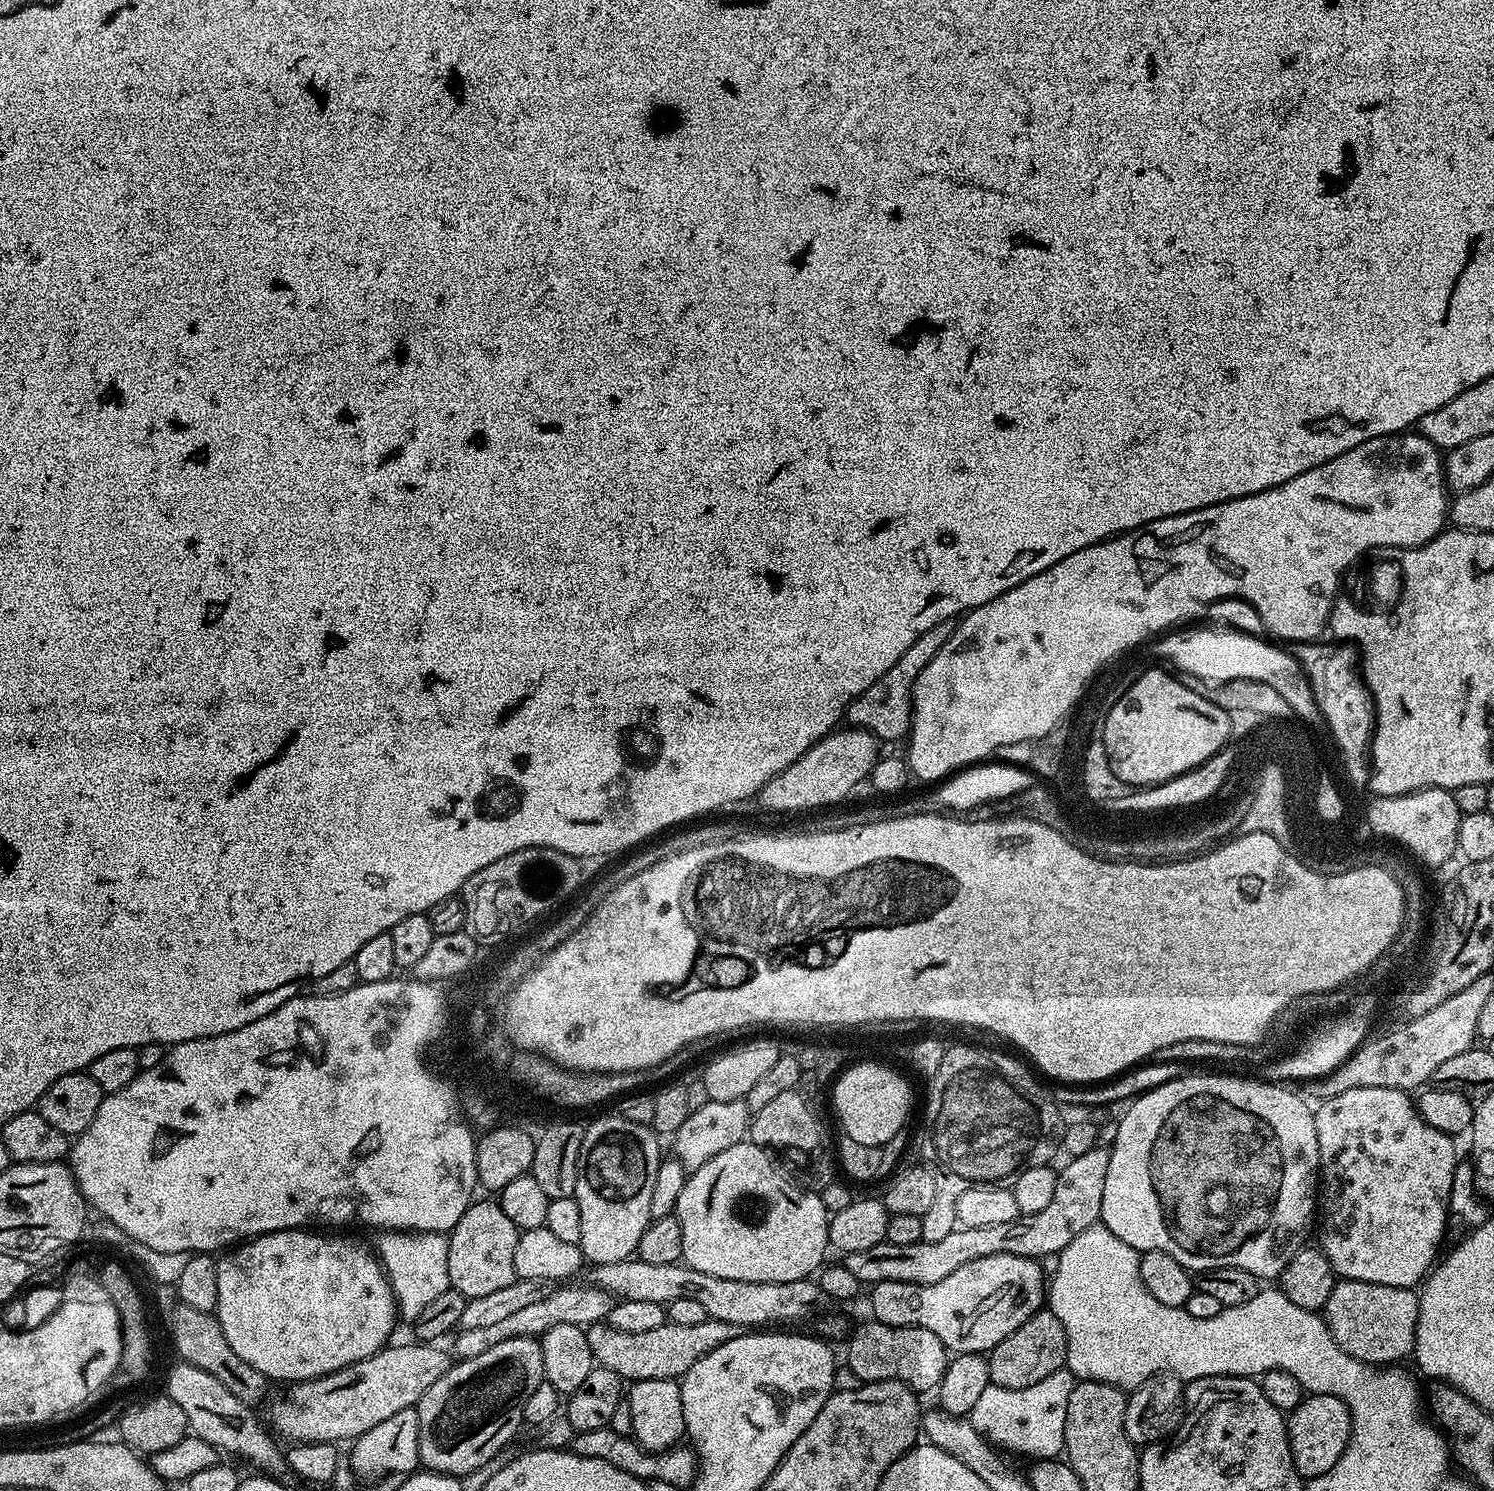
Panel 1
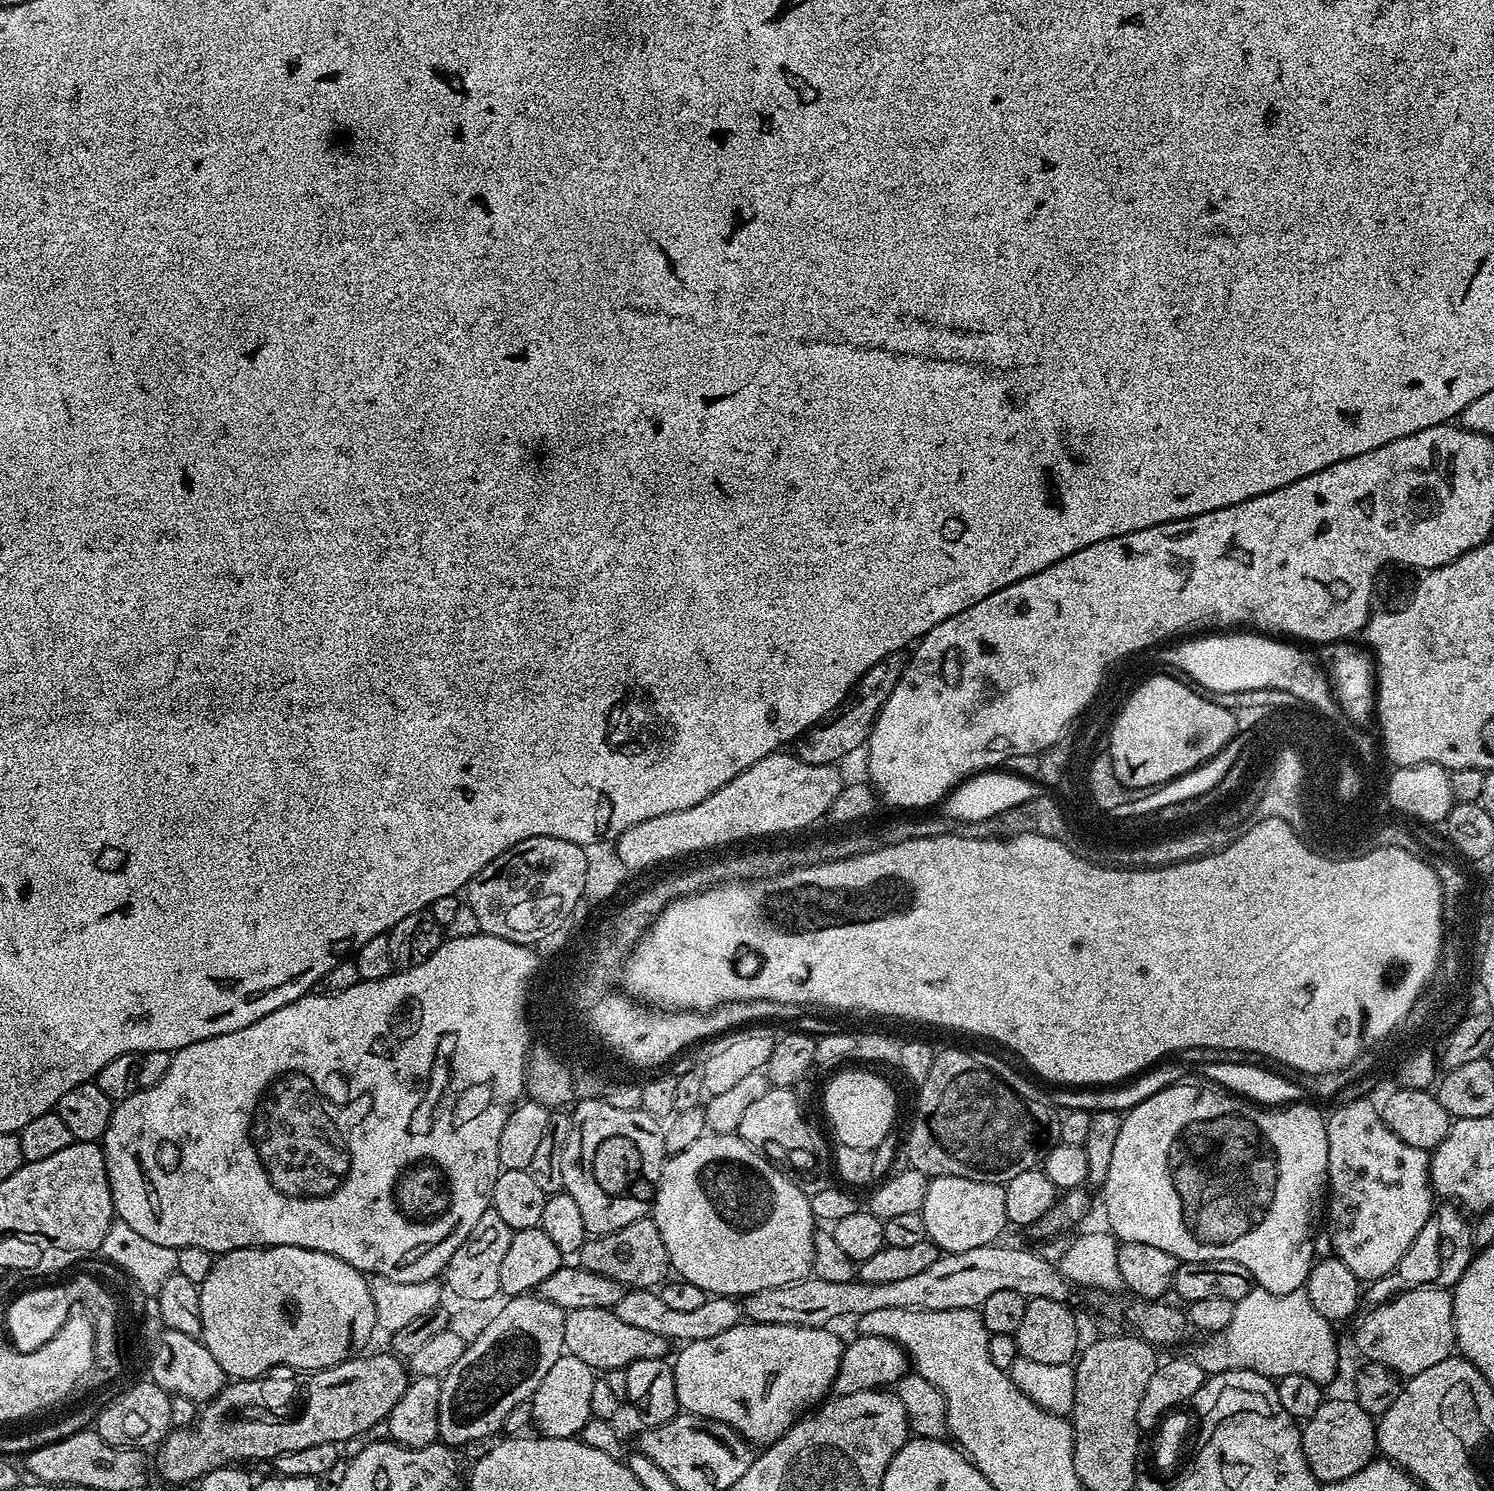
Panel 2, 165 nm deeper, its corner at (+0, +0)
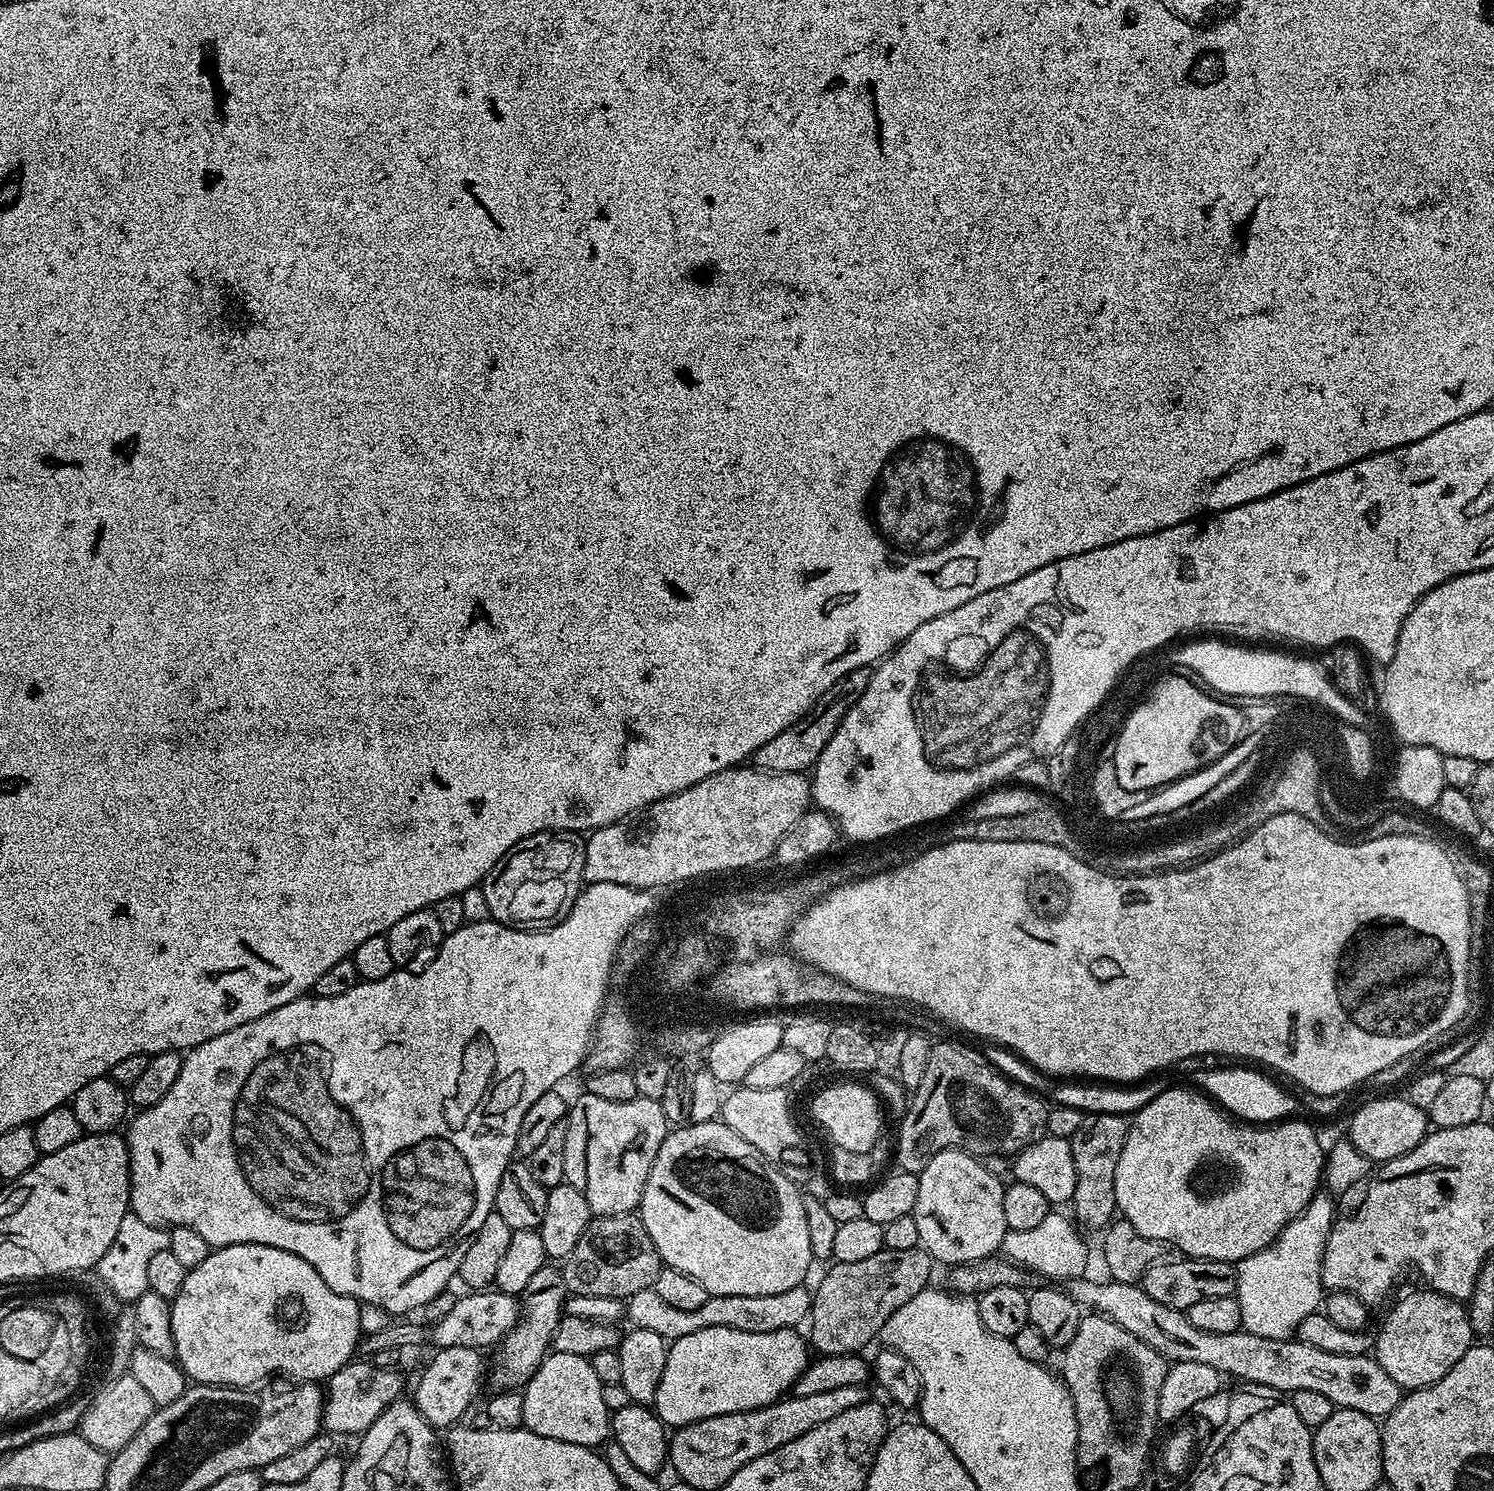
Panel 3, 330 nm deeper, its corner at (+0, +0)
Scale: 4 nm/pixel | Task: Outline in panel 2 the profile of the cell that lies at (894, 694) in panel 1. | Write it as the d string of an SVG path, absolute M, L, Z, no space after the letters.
M887 663L876 664L852 687L847 698L838 705L832 715L826 720L809 728L798 741L798 755L801 760L811 764L835 764L841 763L843 756L856 752L868 743L868 735L872 733L872 727L876 721L876 715L880 707L886 702L888 691L896 683L897 669L888 668Z

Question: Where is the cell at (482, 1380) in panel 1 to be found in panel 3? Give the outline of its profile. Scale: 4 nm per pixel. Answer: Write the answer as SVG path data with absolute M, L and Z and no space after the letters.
M546 1266L530 1278L530 1286L522 1294L522 1311L516 1325L504 1336L495 1349L496 1357L490 1360L496 1369L491 1369L492 1388L496 1390L516 1390L527 1384L538 1370L545 1356L549 1355L552 1339L558 1330L558 1322L565 1315L565 1301L570 1293L564 1273L559 1267Z

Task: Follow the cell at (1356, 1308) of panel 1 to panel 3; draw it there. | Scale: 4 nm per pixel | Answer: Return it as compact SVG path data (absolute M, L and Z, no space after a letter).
M1423 1291L1402 1297L1381 1322L1380 1333L1377 1331L1374 1336L1374 1359L1401 1390L1429 1388L1474 1343L1468 1308L1441 1292Z

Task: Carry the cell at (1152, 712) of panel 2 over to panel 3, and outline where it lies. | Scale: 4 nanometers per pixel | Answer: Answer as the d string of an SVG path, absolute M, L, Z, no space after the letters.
M1184 676L1166 677L1153 690L1152 697L1142 700L1138 713L1129 711L1125 715L1120 734L1115 737L1112 760L1114 766L1120 767L1120 782L1128 784L1128 788L1160 784L1160 780L1168 780L1168 776L1188 772L1188 768L1212 760L1216 752L1224 752L1224 748L1236 740L1240 719L1245 713Z

